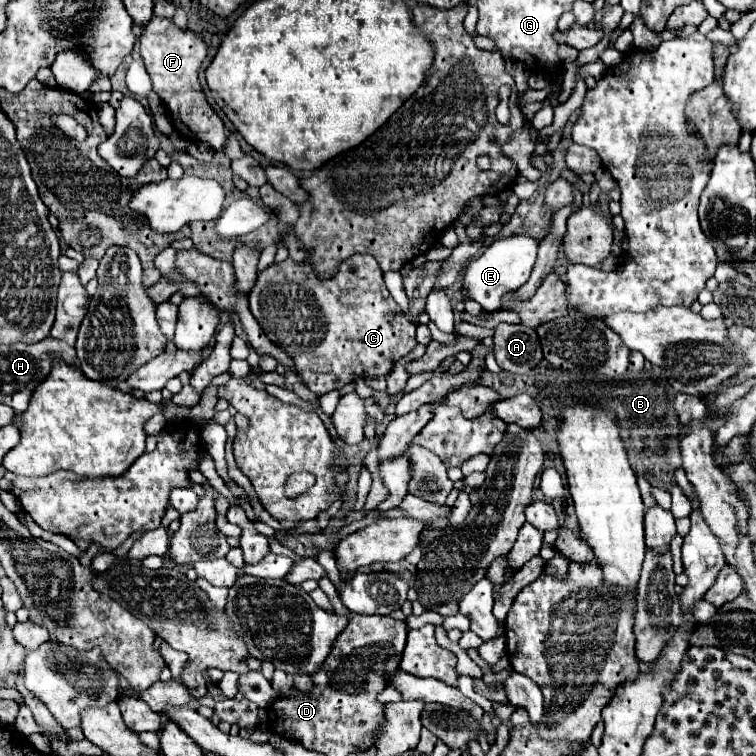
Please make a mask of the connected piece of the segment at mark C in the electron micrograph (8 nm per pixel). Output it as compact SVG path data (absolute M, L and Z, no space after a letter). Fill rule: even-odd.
M352 255L338 267L338 275L328 281L320 281L308 263L294 263L292 259L272 263L268 269L258 273L248 301L252 315L260 323L266 337L294 359L296 373L302 377L308 389L318 395L344 387L354 375L360 379L388 375L394 363L416 345L416 325L410 327L408 317L400 313L402 309L386 289L382 269L372 255ZM388 313L396 313L396 317L388 321ZM318 319L326 319L326 335L322 335L322 323L318 323Z

